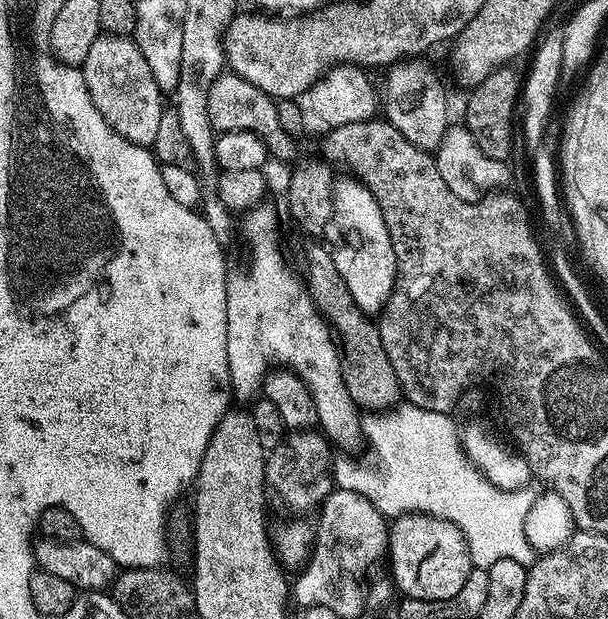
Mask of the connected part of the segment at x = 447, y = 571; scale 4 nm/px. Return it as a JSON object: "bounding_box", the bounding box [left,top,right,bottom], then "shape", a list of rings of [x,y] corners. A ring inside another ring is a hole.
{"bounding_box":[387,514,472,602],"shape":[[[401,514],[390,523],[387,536],[393,586],[403,598],[444,602],[461,588],[472,572],[471,553],[457,524],[428,514]]]}

